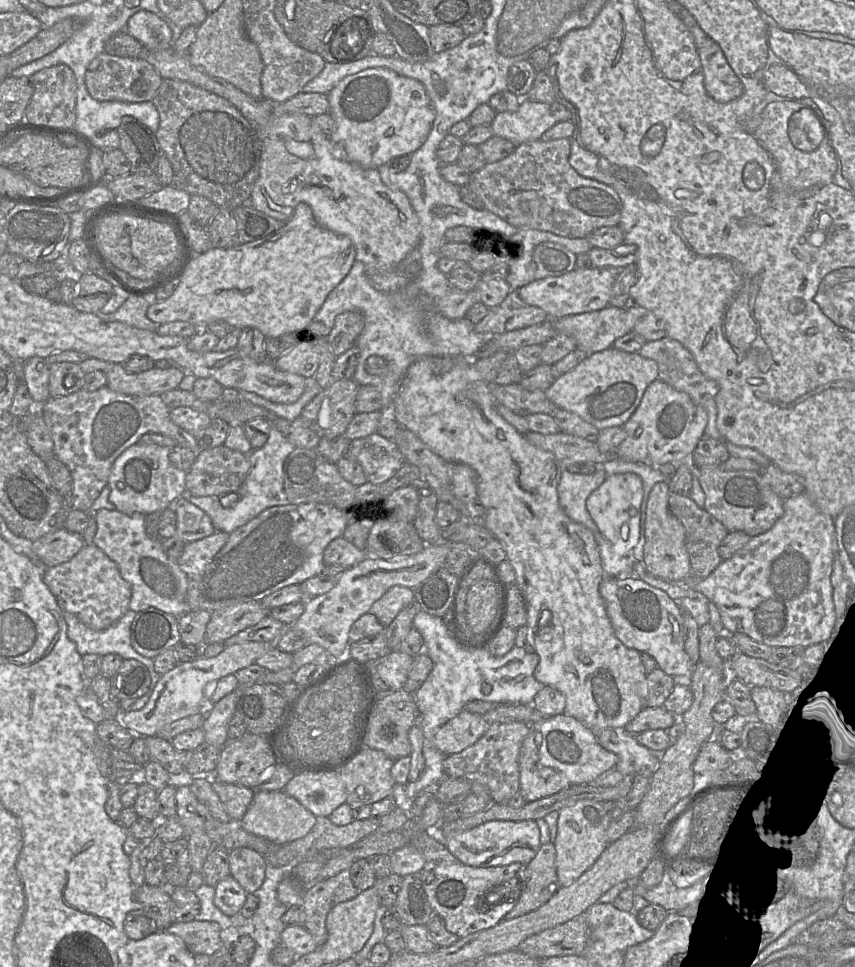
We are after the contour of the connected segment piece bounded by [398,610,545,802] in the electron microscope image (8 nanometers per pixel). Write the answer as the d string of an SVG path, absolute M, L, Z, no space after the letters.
M418 610L412 625L419 631L424 641L424 652L433 663L432 670L423 684L413 694L417 707L417 722L423 732L423 756L425 769L414 782L408 782L398 789L401 799L412 802L416 796L430 785L437 785L445 774L443 760L445 755L433 744L437 730L447 721L464 710L467 703L474 700L493 702L496 704L532 704L535 695L544 688L537 681L534 671L539 663L537 653L527 653L524 649L514 646L501 657L493 656L488 648L467 649L455 643L442 618L432 616Z

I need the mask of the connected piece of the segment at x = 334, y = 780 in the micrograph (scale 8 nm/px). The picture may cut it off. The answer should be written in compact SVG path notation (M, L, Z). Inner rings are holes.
M340 770L294 775L284 791L315 817L328 817L336 808L347 802L346 786Z

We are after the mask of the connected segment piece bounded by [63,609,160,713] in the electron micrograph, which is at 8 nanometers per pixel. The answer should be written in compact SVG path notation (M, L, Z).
M128 610L118 621L113 623L106 629L93 630L81 622L74 614L63 611L63 617L67 624L67 635L69 639L76 645L77 651L81 656L86 654L97 654L105 656L107 654L117 654L123 659L134 659L145 665L150 673L151 683L146 694L138 699L130 699L120 702L121 713L137 711L142 709L149 701L151 694L159 680L160 675L154 669L152 658L144 657L134 650L131 644L131 624L137 612Z

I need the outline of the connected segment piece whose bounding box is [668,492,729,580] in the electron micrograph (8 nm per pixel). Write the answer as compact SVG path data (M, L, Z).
M669 492L669 509L685 528L686 548L690 558L690 580L702 580L708 577L723 561L718 549L729 533L726 527L700 508L689 496Z

